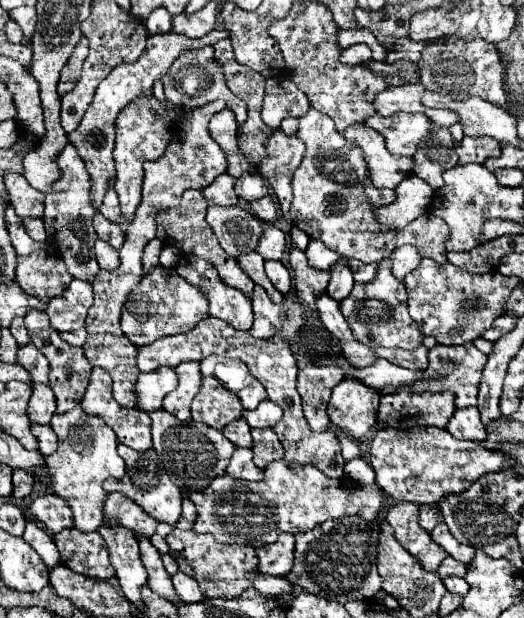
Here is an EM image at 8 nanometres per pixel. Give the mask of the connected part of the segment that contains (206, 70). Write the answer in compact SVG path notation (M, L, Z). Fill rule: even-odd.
M213 47L193 49L193 51L185 51L183 55L179 55L179 59L175 59L171 69L163 77L163 85L165 85L165 97L171 99L181 111L191 111L195 107L203 107L205 103L223 99L229 105L229 109L237 115L239 125L247 117L247 107L245 107L244 101L231 93L223 79L223 71L219 67L219 63L213 59Z

